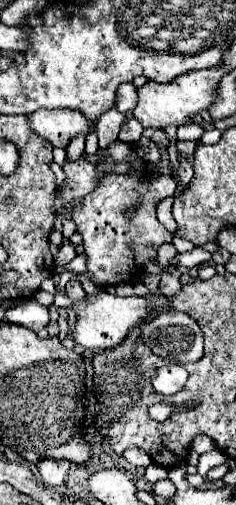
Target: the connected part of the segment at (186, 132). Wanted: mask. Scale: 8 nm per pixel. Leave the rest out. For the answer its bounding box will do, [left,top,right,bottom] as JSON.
[177,125,204,141]

